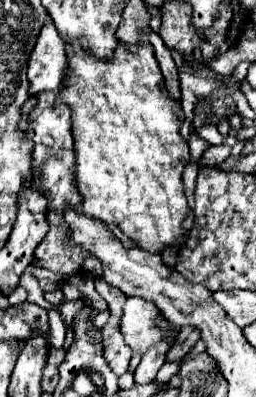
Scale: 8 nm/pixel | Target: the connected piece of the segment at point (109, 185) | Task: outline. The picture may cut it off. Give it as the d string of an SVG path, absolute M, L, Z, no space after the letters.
M66 42L66 78L56 96L56 106L66 104L72 110L72 138L74 138L74 174L76 186L84 198L84 214L88 218L104 220L118 226L138 248L160 254L164 246L182 246L186 232L180 228L188 214L184 196L182 172L190 162L188 144L180 136L184 112L180 102L166 94L164 80L154 58L150 44L124 44L118 42L112 60L94 58L88 50Z

